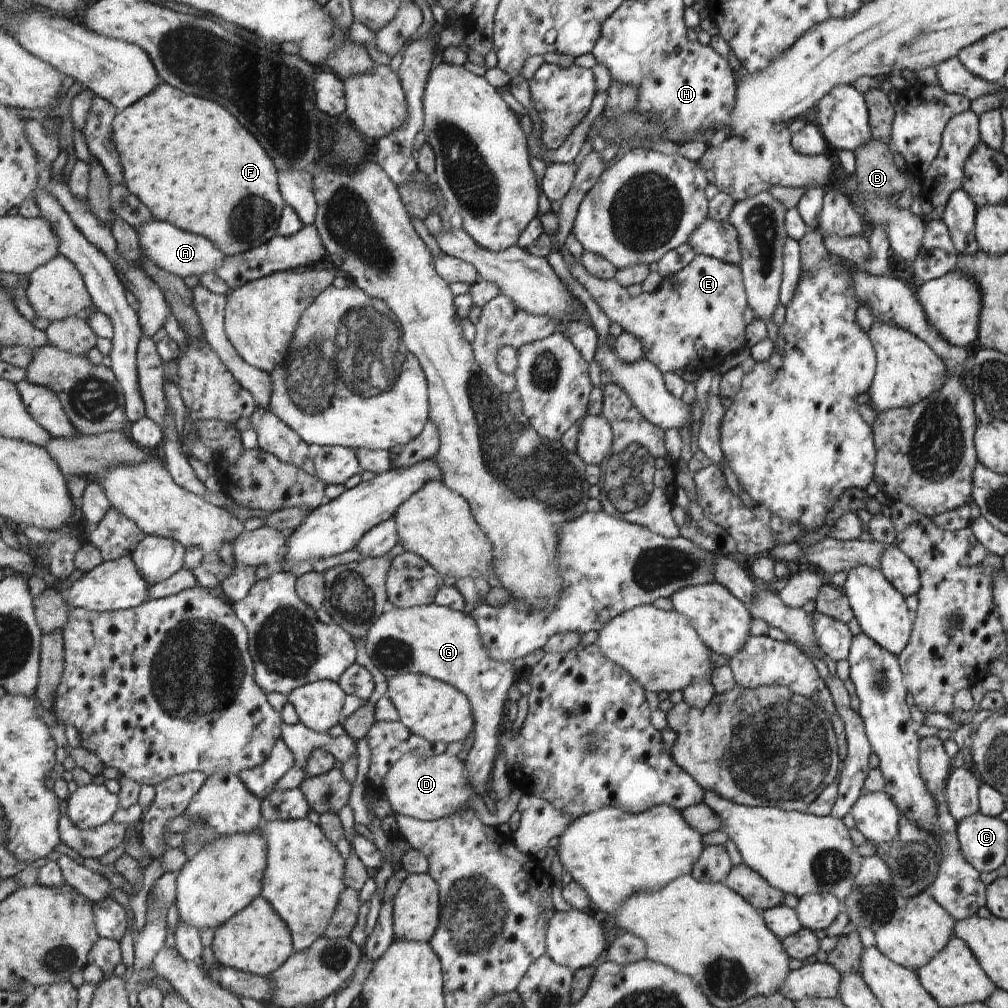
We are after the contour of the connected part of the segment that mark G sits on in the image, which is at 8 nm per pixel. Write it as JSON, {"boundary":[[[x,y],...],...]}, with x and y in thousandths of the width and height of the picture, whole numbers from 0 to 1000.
{"boundary":[[[433,596],[428,600],[417,600],[404,604],[396,604],[391,601],[384,602],[382,609],[366,623],[362,642],[371,661],[385,674],[393,670],[415,668],[425,670],[433,675],[442,676],[456,687],[461,688],[468,699],[471,716],[469,722],[470,738],[468,738],[462,752],[462,758],[465,762],[465,777],[470,788],[480,789],[482,778],[484,778],[484,768],[490,760],[492,748],[495,748],[496,733],[494,732],[494,726],[496,726],[496,716],[498,716],[498,710],[500,710],[500,696],[504,692],[506,681],[510,679],[510,661],[508,661],[508,658],[486,653],[476,624],[473,622],[473,616],[469,612],[460,609],[459,606],[454,607],[448,605],[448,603],[437,601]]]}

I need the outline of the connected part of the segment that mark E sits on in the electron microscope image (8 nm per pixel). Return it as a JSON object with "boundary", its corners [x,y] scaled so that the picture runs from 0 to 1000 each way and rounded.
{"boundary":[[[690,253],[688,257],[679,266],[674,268],[668,273],[661,274],[657,276],[655,284],[650,289],[645,289],[644,291],[635,291],[633,294],[625,294],[621,289],[620,284],[613,282],[611,276],[597,278],[593,275],[587,274],[580,266],[577,261],[570,259],[569,261],[563,262],[563,266],[567,271],[567,274],[581,286],[585,291],[585,294],[593,301],[593,304],[601,311],[601,313],[606,317],[607,320],[614,321],[617,323],[618,327],[621,329],[626,329],[633,337],[635,337],[638,347],[638,355],[650,361],[656,369],[671,369],[671,367],[683,367],[683,363],[688,363],[688,367],[710,367],[710,363],[714,363],[718,359],[720,353],[728,351],[740,341],[740,321],[738,321],[738,308],[742,304],[743,300],[740,300],[740,295],[738,294],[738,284],[736,284],[736,273],[735,266],[733,263],[726,262],[724,260],[719,260],[712,258],[708,255],[703,255],[702,253]]]}

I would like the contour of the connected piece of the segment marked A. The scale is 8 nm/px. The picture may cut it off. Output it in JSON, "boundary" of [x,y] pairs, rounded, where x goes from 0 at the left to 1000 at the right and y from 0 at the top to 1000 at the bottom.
{"boundary":[[[154,217],[152,220],[146,220],[143,224],[140,224],[137,230],[140,245],[145,254],[149,255],[151,259],[156,260],[161,266],[183,276],[185,276],[185,274],[192,274],[192,272],[201,275],[204,271],[214,271],[221,265],[223,258],[226,256],[225,252],[217,245],[217,242],[208,235],[184,229],[170,220],[157,219]]]}

